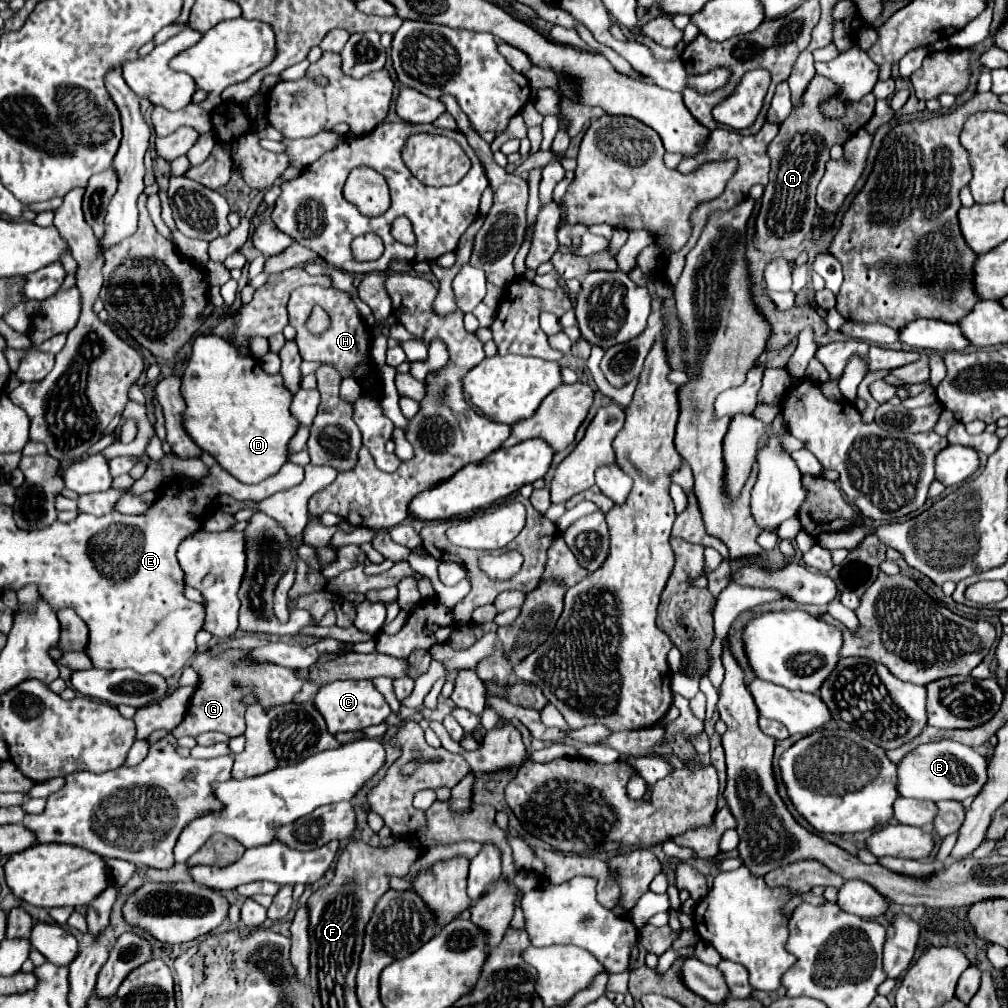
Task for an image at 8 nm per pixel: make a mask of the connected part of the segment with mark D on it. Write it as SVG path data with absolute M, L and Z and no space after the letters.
M212 334L198 336L180 392L186 402L184 430L240 482L258 484L286 462L288 440L296 434L300 422L292 418L292 394L284 388L280 374L266 374L258 358L240 354Z

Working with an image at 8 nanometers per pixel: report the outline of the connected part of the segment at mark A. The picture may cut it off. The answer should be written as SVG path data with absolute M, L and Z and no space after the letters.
M814 76L810 82L804 104L780 124L778 136L768 146L768 156L772 160L770 182L764 188L762 208L756 220L756 246L764 254L776 254L786 248L800 246L812 232L812 218L816 216L816 186L824 174L824 166L830 160L830 148L838 142L846 142L858 128L864 128L874 116L874 94L866 94L860 102L852 102L842 120L826 120L818 104L824 96L830 96L836 86L824 78Z

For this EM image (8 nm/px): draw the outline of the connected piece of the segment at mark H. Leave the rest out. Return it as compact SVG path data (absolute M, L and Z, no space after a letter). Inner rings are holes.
M300 286L292 292L288 300L288 316L290 324L296 328L296 344L300 350L302 360L314 360L314 362L326 362L334 364L342 376L354 376L364 390L378 390L378 380L374 378L376 370L370 364L370 346L372 346L372 336L368 334L366 324L362 322L362 316L350 296L346 292L340 292L338 288L324 288L324 286ZM320 306L326 310L330 316L330 326L322 334L312 334L306 328L306 322L312 314L312 308Z

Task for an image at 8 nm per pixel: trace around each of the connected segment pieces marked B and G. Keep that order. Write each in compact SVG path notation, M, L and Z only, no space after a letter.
M940 740L920 744L908 756L904 756L898 764L898 794L906 798L920 798L920 800L966 800L968 796L976 796L984 782L986 782L986 758L960 742L954 740Z
M228 650L218 658L212 658L208 652L200 652L194 656L192 668L200 672L200 684L190 700L186 718L172 730L174 738L198 736L210 730L218 730L228 736L240 736L244 734L244 710L246 710L244 704L240 704L240 700L246 694L258 694L258 702L262 706L278 706L290 702L294 694L302 688L304 680L298 680L294 676L294 670L276 664L252 664L244 660L246 654L248 650Z

